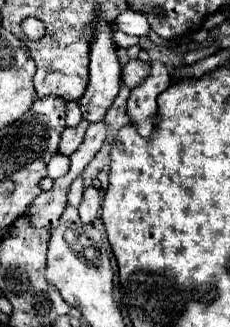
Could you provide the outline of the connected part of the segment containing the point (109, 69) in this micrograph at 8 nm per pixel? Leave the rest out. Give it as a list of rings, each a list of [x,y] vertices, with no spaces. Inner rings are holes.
[[[98,22],[96,24],[96,40],[92,42],[90,46],[90,80],[88,80],[88,86],[86,86],[86,92],[84,96],[78,100],[78,106],[82,110],[82,118],[86,122],[102,122],[114,102],[114,98],[118,96],[120,92],[120,62],[118,62],[118,56],[116,56],[116,48],[112,44],[112,32],[114,32],[114,24],[108,24],[108,22]]]

